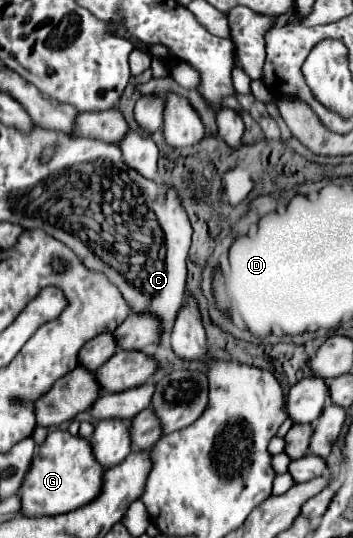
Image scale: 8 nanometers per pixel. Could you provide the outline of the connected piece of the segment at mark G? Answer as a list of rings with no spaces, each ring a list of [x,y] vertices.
[[[49,432],[45,444],[39,448],[31,470],[27,474],[27,484],[23,488],[23,514],[25,516],[55,516],[81,506],[91,504],[103,490],[105,468],[97,462],[89,440],[81,436],[71,436],[69,432]]]

